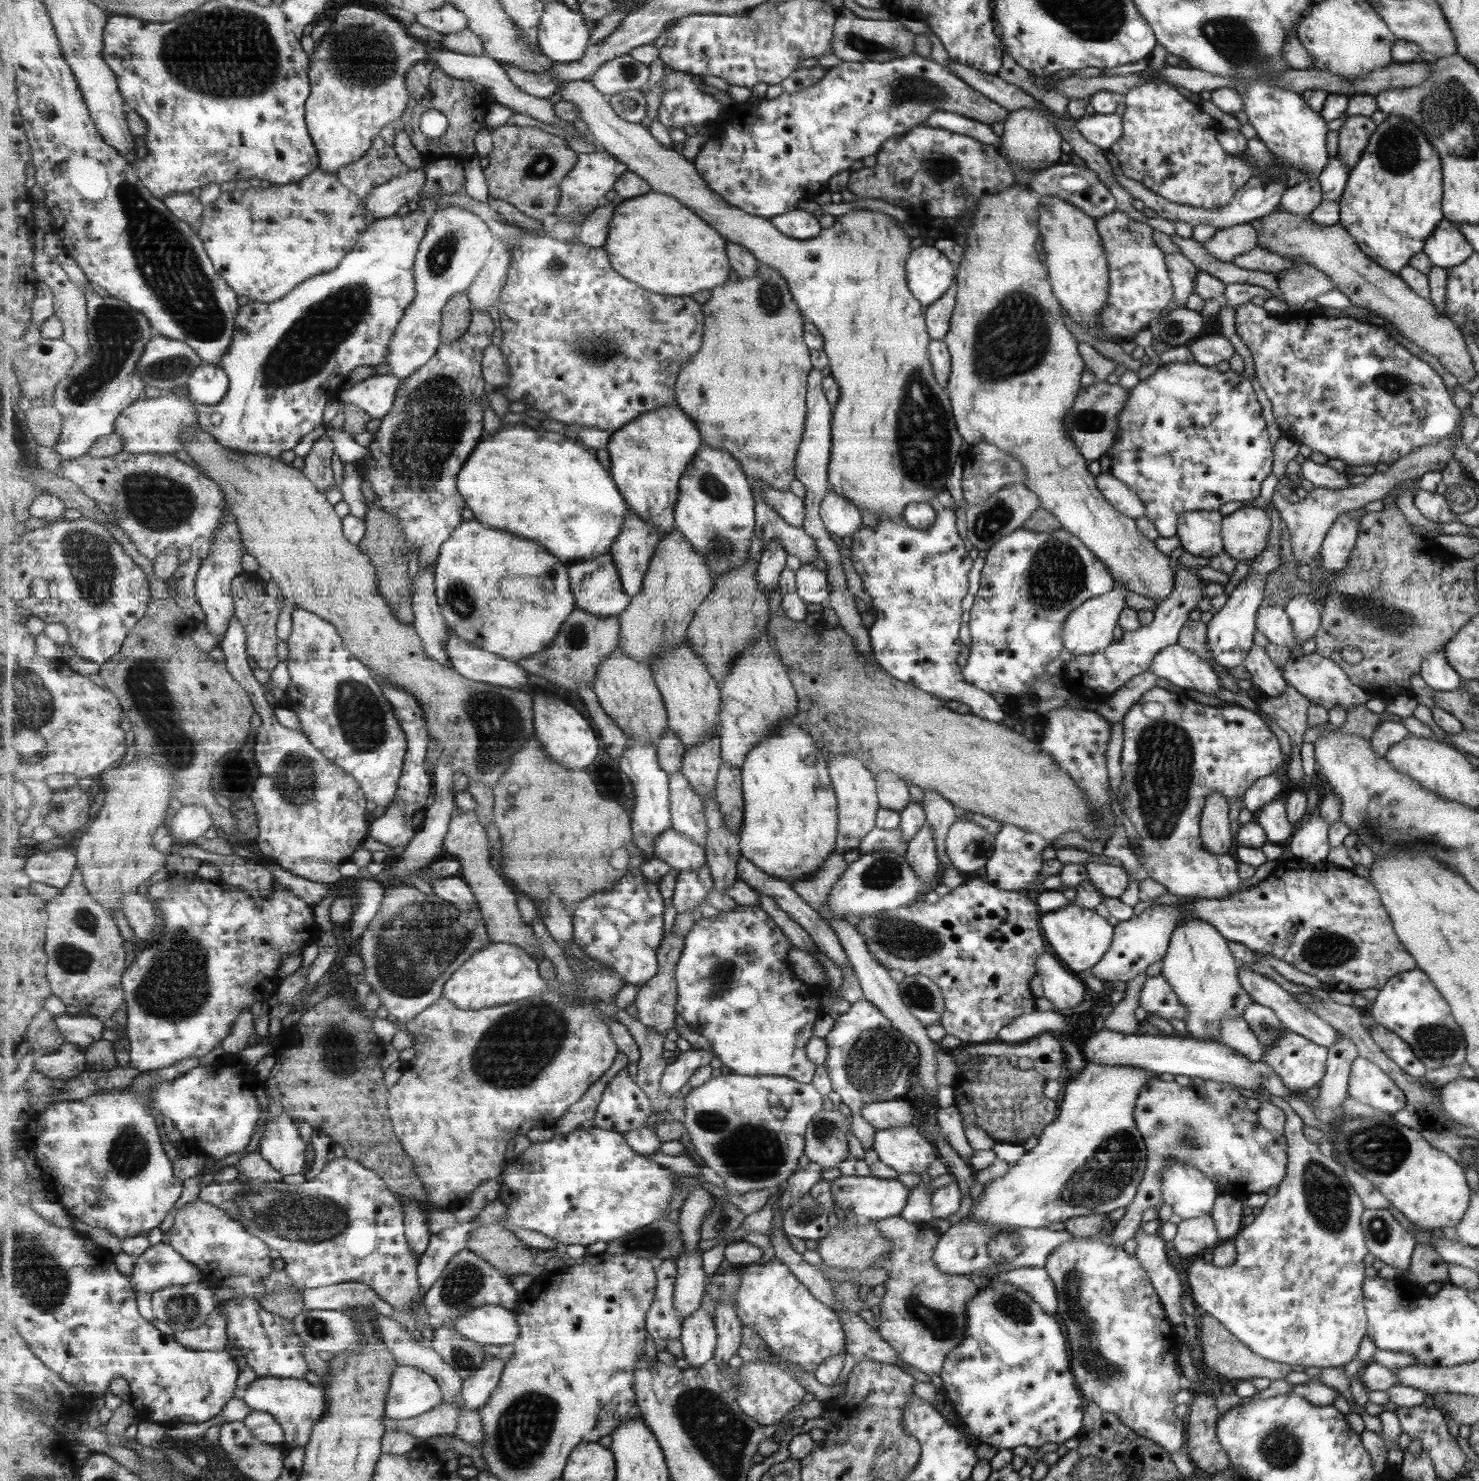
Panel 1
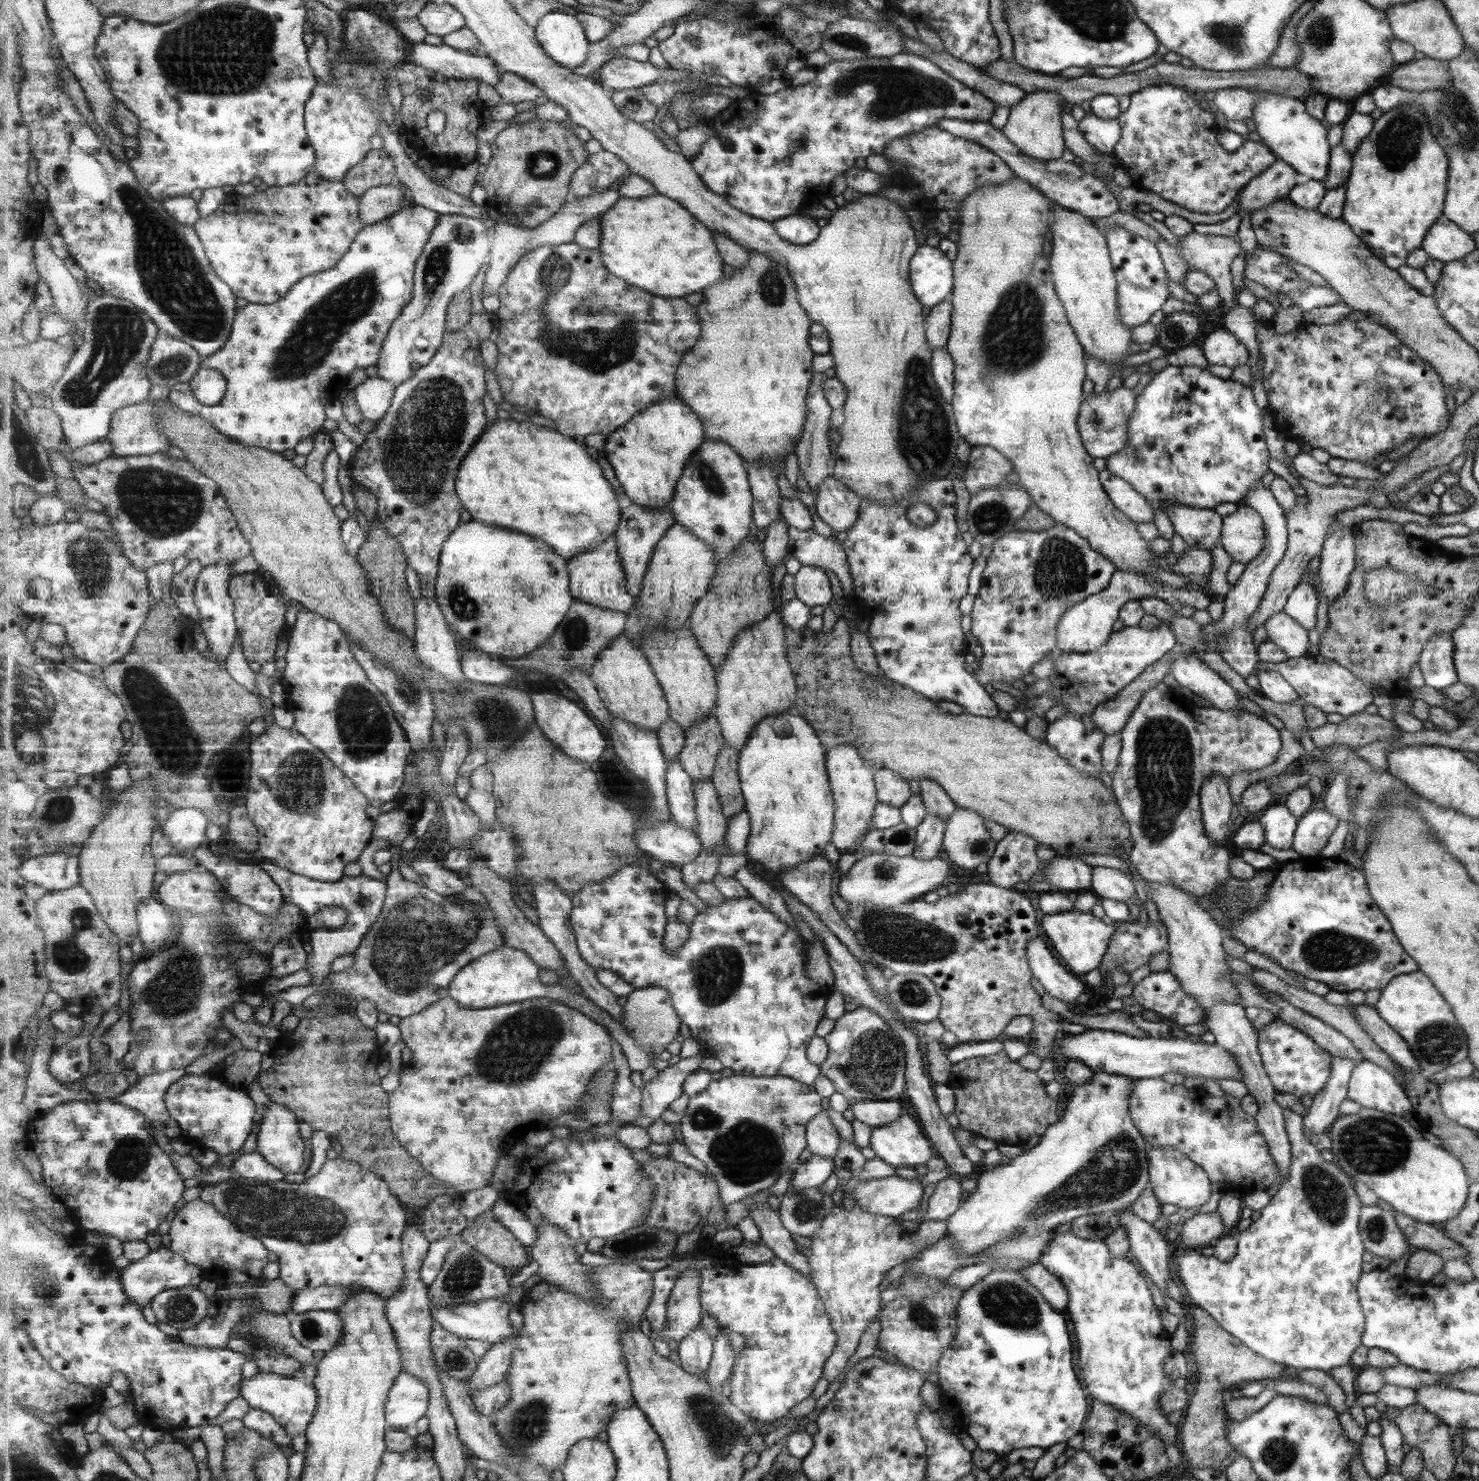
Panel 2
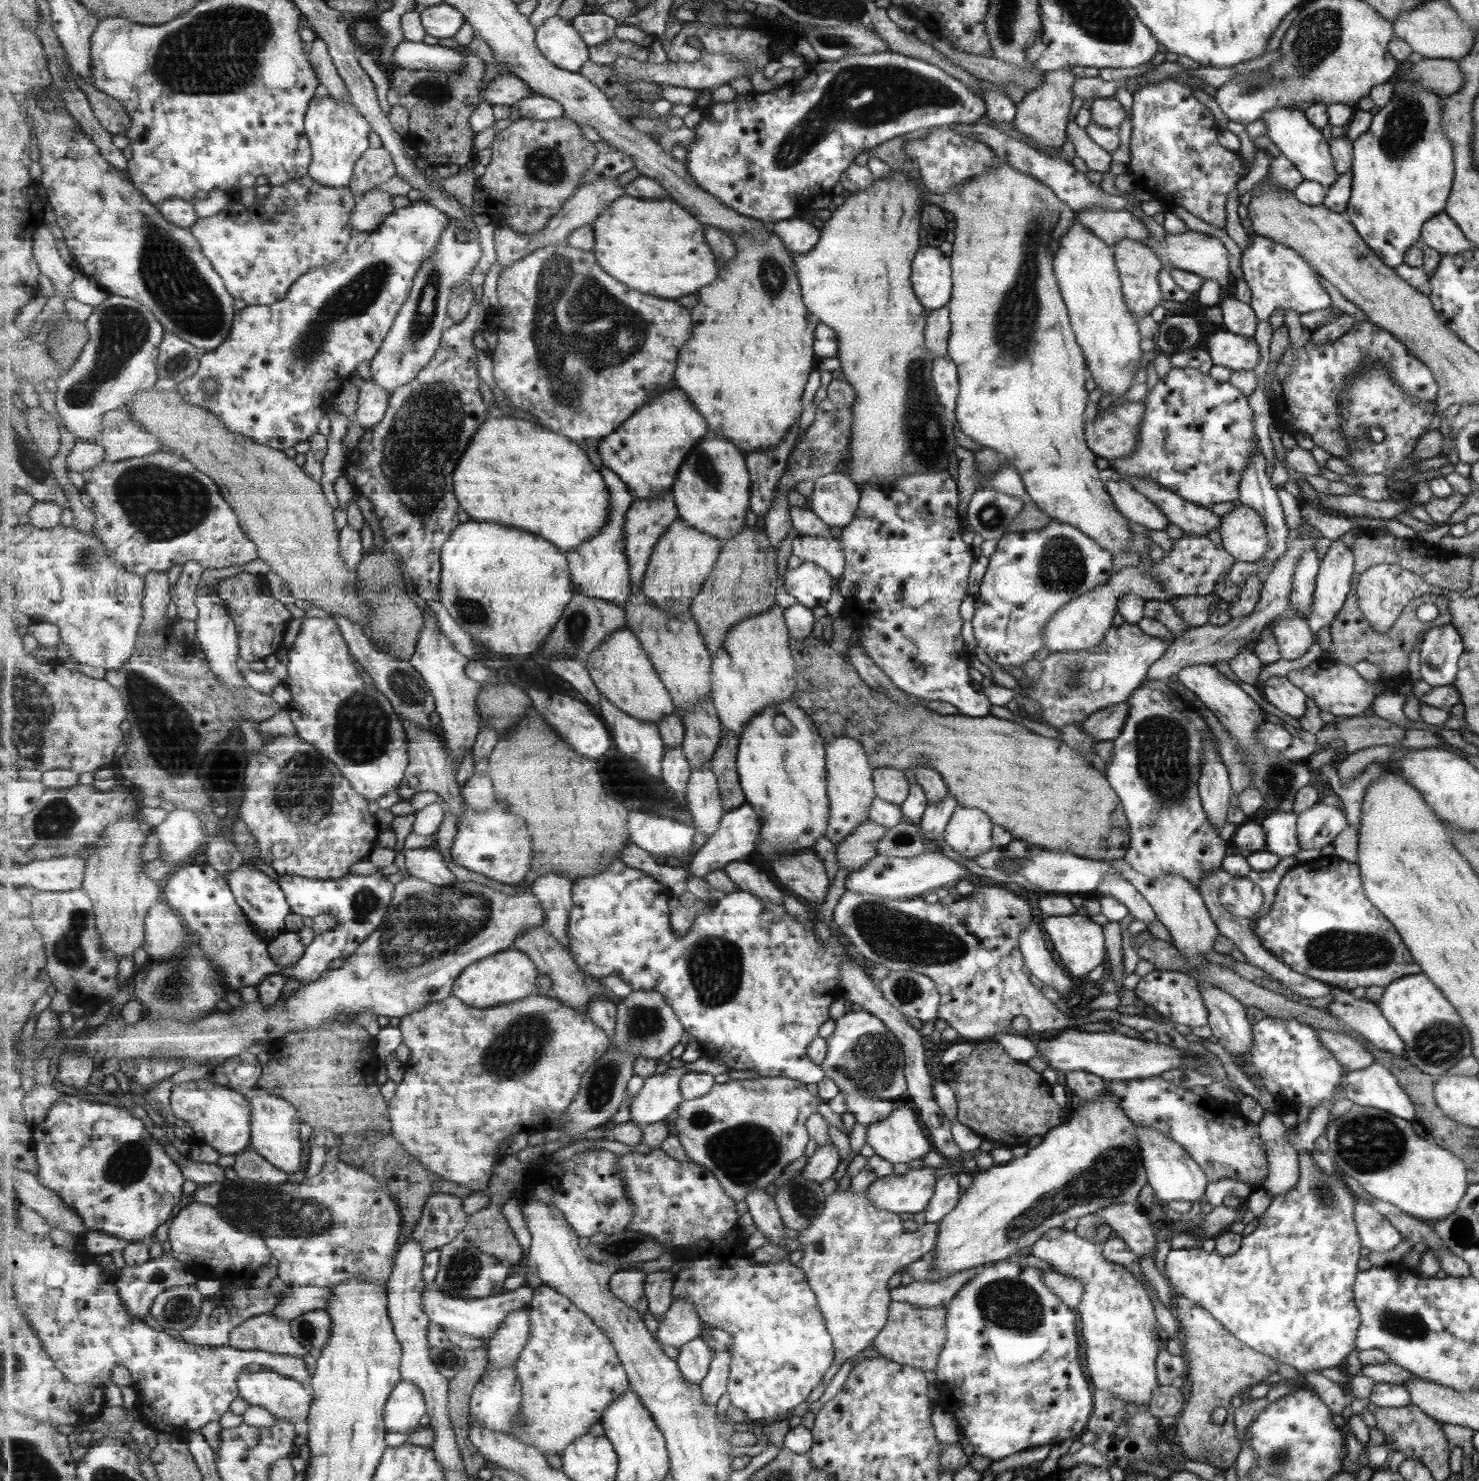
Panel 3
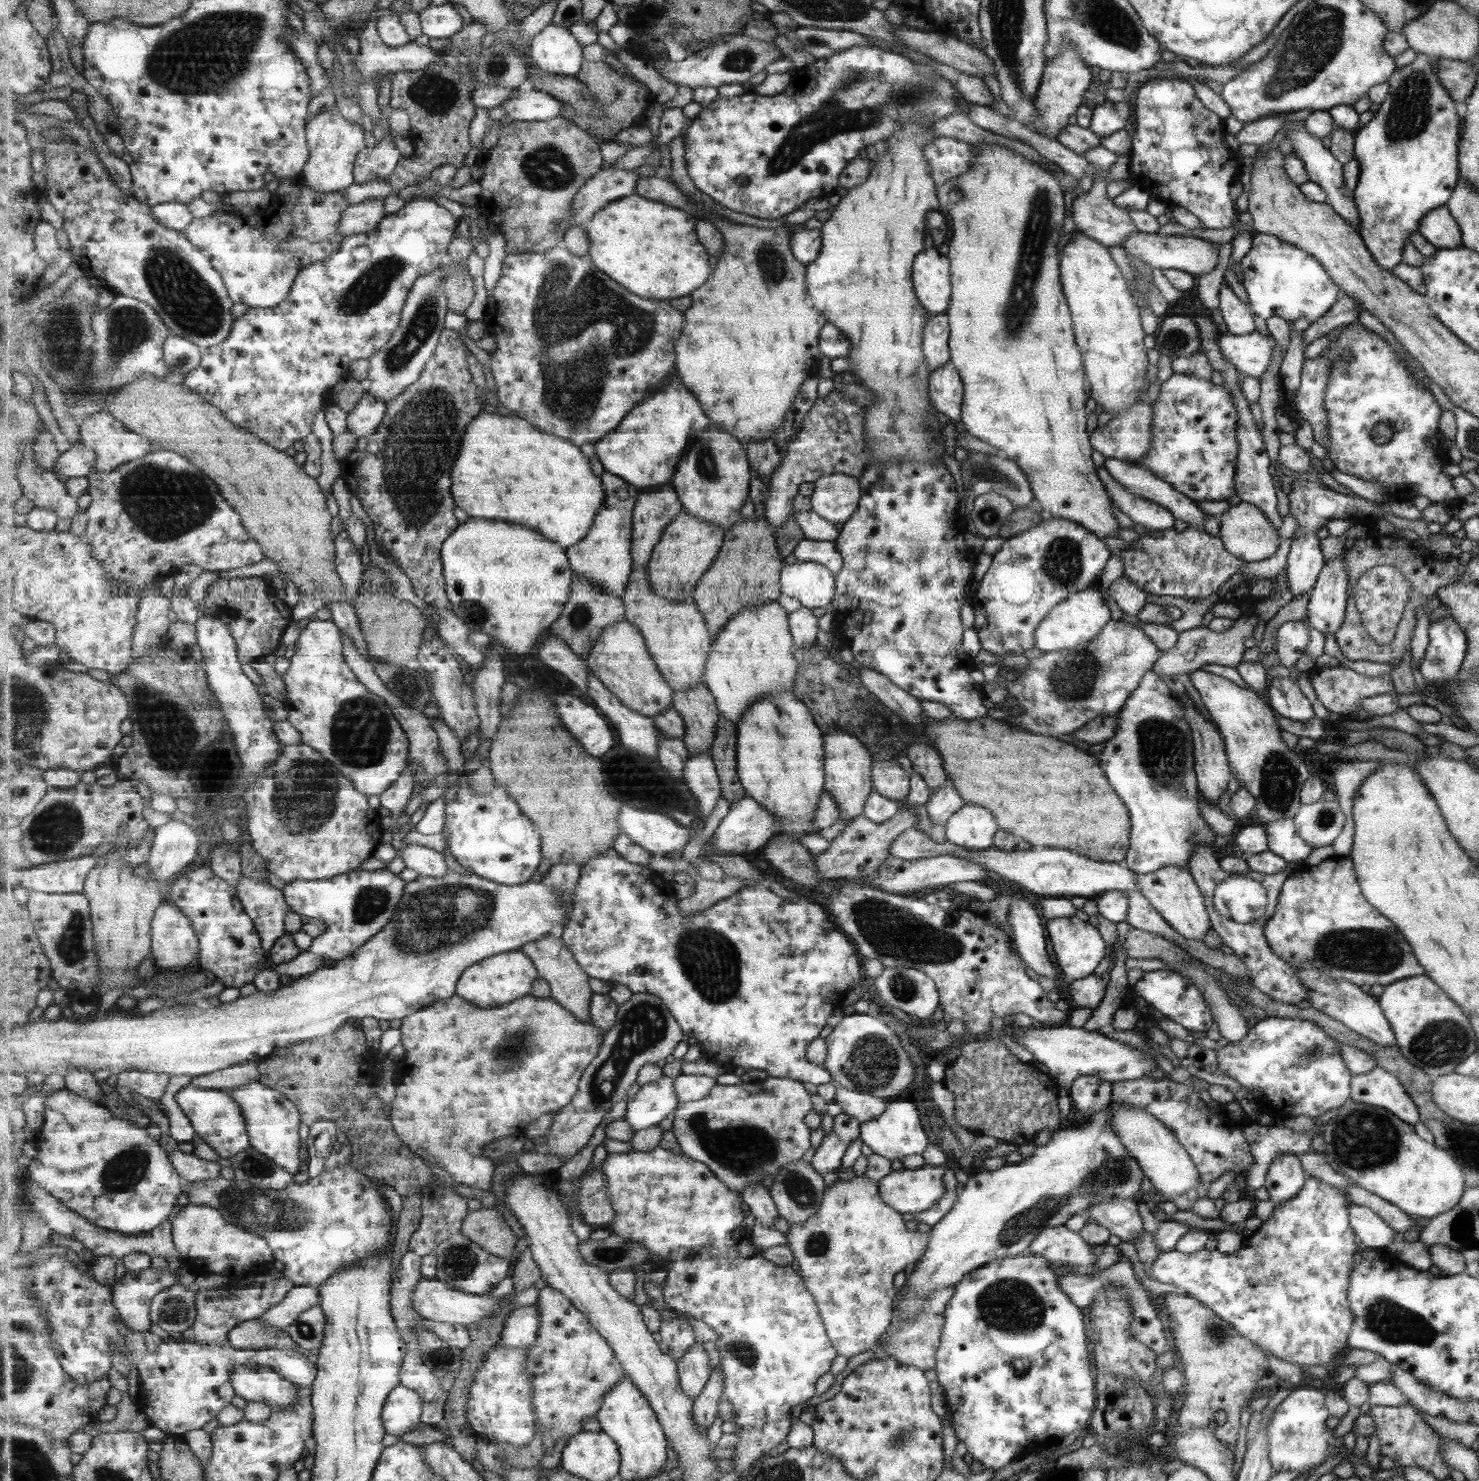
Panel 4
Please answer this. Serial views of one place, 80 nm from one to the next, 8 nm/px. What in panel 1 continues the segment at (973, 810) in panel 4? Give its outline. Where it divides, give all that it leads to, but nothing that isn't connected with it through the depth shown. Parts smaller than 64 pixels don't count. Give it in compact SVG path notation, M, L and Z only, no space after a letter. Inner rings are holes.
M957 815L956 821L949 827L946 839L945 850L951 864L960 872L973 873L977 868L983 868L987 859L994 851L994 836L991 835L981 825L977 825L973 820L960 818Z

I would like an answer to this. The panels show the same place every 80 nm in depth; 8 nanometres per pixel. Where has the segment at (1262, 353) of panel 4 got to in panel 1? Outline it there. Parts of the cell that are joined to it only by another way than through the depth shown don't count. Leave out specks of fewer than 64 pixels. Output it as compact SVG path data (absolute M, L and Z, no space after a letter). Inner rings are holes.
M1222 334L1195 338L1186 347L1193 360L1203 368L1214 368L1219 362L1228 361L1234 352L1231 343Z

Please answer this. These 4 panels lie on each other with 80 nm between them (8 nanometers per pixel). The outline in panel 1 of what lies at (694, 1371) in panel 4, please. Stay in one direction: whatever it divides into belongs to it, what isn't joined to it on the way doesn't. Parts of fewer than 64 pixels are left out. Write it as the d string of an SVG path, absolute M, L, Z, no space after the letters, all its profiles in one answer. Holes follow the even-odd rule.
M699 1307L682 1324L680 1342L683 1344L685 1360L693 1367L703 1366L714 1358L718 1343L715 1318Z

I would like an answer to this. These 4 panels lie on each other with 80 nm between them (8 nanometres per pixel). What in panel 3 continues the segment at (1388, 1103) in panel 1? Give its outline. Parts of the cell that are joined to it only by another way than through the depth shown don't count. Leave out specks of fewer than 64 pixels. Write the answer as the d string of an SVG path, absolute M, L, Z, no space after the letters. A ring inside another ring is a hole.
M1373 1062L1359 1070L1348 1071L1344 1098L1362 1107L1378 1108L1402 1117L1414 1119L1415 1107L1400 1087L1393 1073L1381 1063Z

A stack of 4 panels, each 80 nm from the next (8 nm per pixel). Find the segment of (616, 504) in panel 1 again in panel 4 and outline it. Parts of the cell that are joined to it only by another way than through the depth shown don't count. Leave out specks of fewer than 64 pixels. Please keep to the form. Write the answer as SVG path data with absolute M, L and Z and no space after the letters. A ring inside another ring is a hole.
M486 413L478 416L463 438L463 452L453 468L457 505L473 518L505 520L538 531L549 540L568 549L585 539L606 502L606 488L601 476L591 470L589 457L573 441L545 434L519 416Z

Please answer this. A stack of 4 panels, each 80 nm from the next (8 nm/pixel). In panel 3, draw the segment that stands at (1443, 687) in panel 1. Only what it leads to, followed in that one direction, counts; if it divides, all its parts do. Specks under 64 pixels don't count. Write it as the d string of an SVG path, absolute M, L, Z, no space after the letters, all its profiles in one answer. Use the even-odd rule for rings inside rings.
M1446 624L1424 632L1419 646L1421 680L1431 689L1453 685L1461 652L1461 637L1453 625Z

